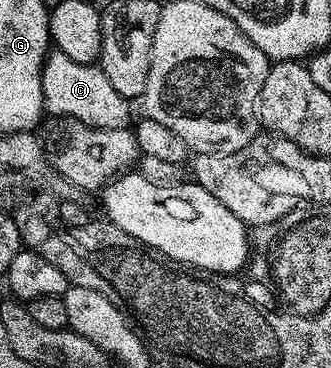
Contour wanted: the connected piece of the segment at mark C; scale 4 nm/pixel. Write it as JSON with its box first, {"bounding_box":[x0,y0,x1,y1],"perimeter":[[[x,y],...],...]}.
{"bounding_box":[40,51,132,129],"perimeter":[[[51,51],[47,53],[46,60],[42,63],[40,81],[43,108],[48,114],[56,117],[72,117],[89,127],[102,129],[125,129],[132,120],[132,102],[113,88],[113,83],[105,79],[105,71],[100,69],[98,64],[73,63],[69,55]]]}

